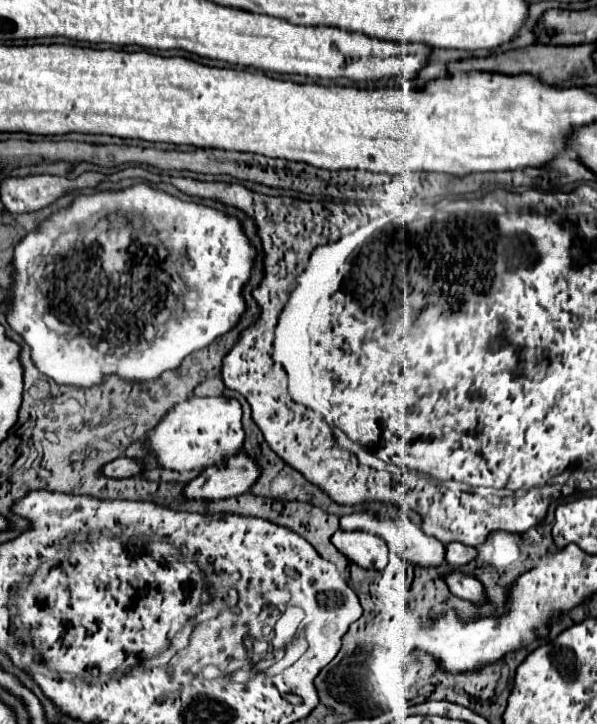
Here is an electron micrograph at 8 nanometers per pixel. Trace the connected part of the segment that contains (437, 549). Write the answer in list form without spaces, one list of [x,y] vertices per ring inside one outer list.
[[[357,512],[357,514],[349,514],[341,518],[341,528],[343,530],[363,530],[369,534],[379,536],[381,540],[385,540],[385,544],[389,546],[389,550],[393,550],[403,562],[407,564],[415,564],[419,568],[437,568],[445,562],[445,546],[439,544],[439,540],[427,536],[421,532],[421,528],[417,524],[413,524],[405,512],[397,514],[393,520],[381,520],[377,516],[371,516],[367,512]]]

